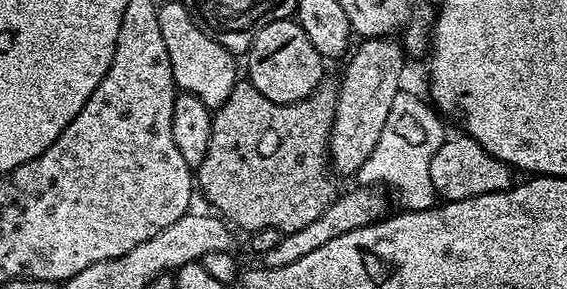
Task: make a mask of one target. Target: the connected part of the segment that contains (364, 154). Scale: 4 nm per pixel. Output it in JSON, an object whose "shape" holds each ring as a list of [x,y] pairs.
{"shape":[[[393,37],[367,38],[357,43],[349,55],[350,63],[342,74],[342,82],[337,83],[338,99],[336,100],[336,116],[330,133],[330,164],[339,175],[357,175],[358,170],[372,156],[372,148],[376,148],[376,140],[380,140],[380,131],[384,129],[384,123],[388,121],[388,112],[392,108],[392,100],[400,93],[398,86],[402,82],[402,69],[408,63],[408,55],[402,48],[401,41]]]}

